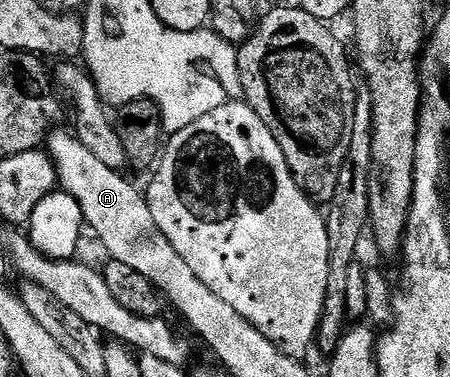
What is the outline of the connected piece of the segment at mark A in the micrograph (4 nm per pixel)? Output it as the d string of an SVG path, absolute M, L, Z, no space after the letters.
M54 129L45 146L57 171L60 189L71 195L82 209L84 223L103 241L105 249L114 261L133 268L155 286L164 299L167 298L191 321L190 329L210 329L218 325L228 309L225 300L214 294L185 264L183 257L153 220L146 197L131 184L120 171L103 164L97 156L81 144L70 131Z

